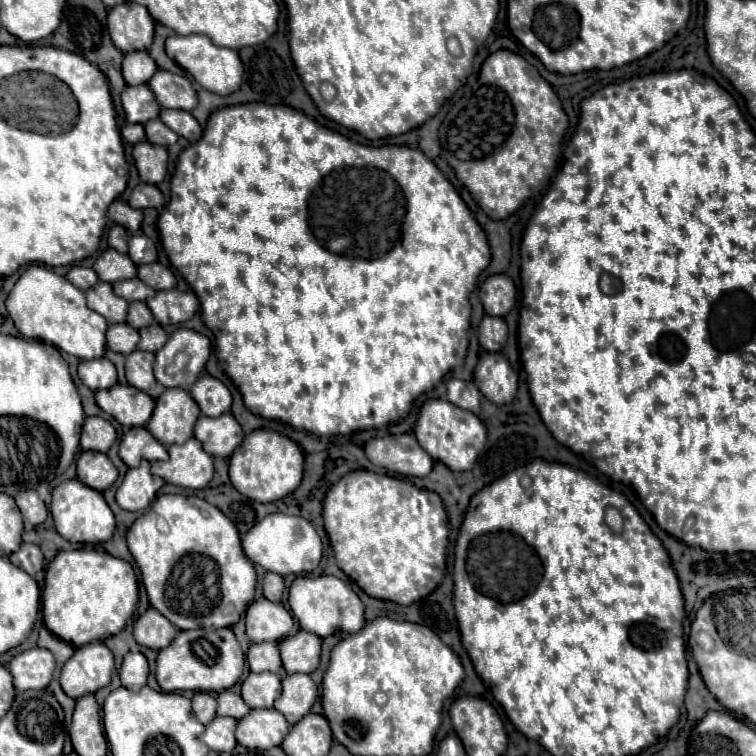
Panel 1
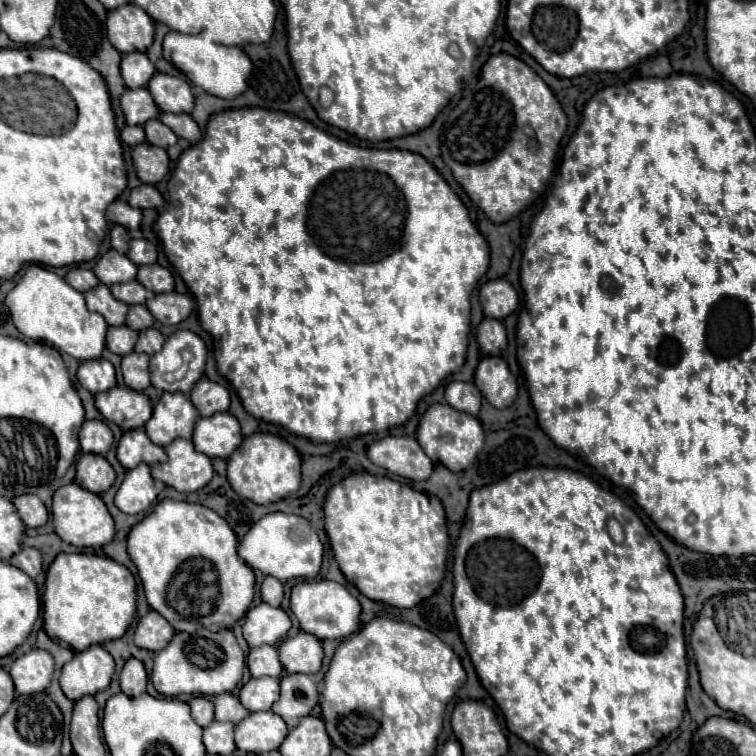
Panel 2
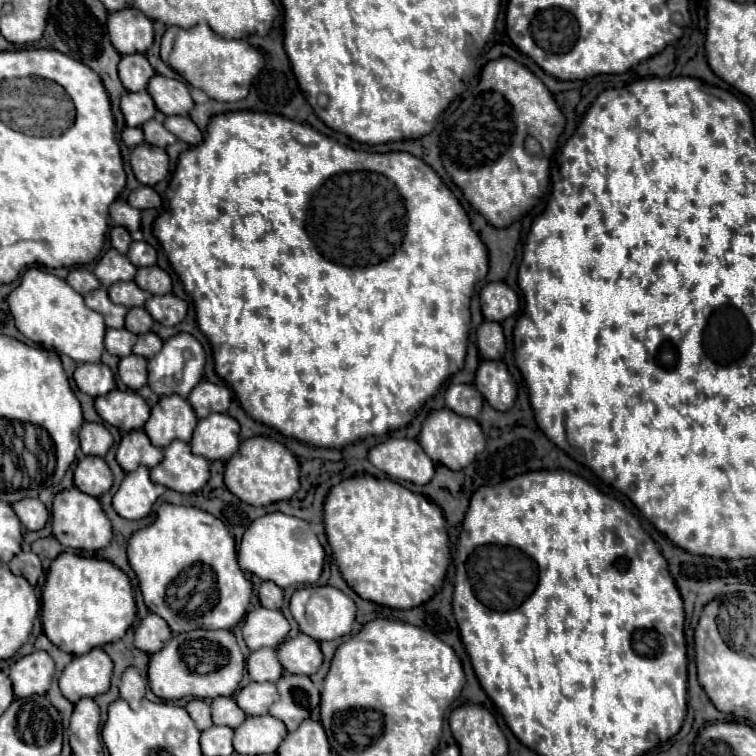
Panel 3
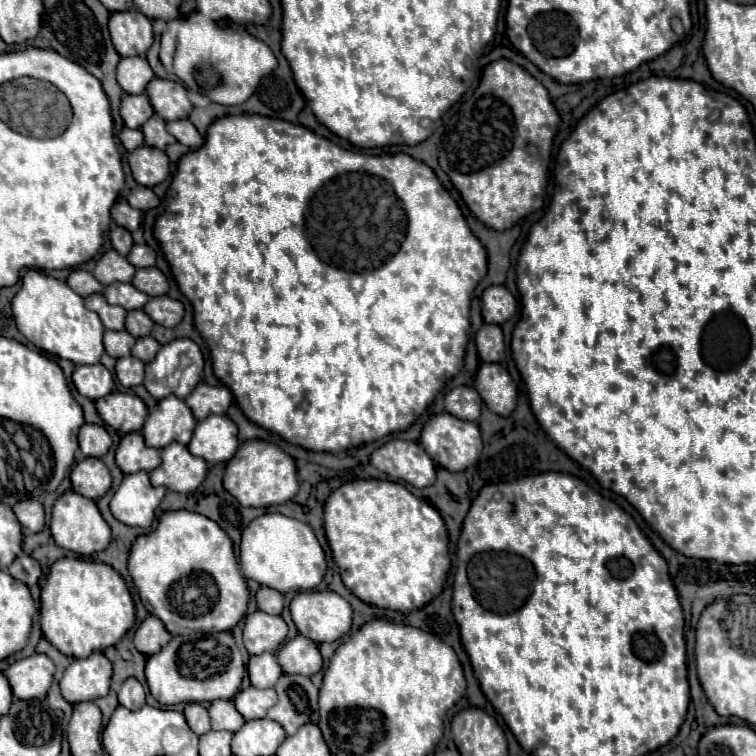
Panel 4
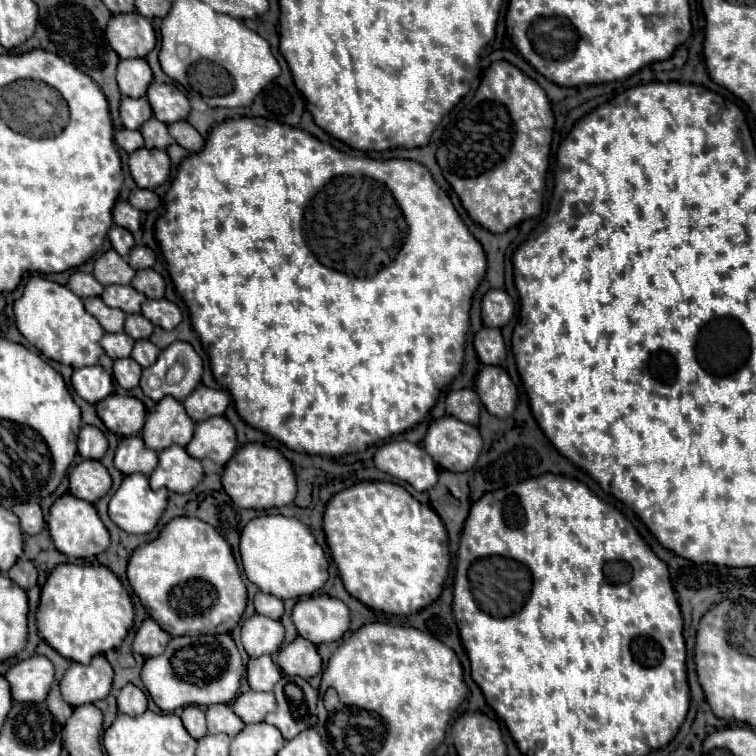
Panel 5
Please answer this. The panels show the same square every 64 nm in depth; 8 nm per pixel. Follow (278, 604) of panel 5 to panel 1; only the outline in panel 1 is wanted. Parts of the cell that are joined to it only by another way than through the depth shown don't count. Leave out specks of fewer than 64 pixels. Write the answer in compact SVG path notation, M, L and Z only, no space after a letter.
M268 572L266 578L264 578L264 598L268 598L270 602L280 602L282 592L284 592L282 576L276 576L276 574Z

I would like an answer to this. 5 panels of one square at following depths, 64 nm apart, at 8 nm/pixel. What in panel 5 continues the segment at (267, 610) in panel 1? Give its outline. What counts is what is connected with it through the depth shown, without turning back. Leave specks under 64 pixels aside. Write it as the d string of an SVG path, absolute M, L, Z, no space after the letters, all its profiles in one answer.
M254 614L242 624L242 646L250 658L278 652L284 640L284 628L280 620L268 620L268 616Z

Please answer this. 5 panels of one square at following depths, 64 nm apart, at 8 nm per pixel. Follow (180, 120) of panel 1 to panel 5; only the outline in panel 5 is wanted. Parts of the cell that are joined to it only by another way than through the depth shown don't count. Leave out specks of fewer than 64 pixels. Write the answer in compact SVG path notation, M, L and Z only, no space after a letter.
M184 120L184 122L176 122L176 124L170 124L168 130L170 130L172 138L174 138L180 146L184 146L186 150L190 150L190 152L200 152L200 150L204 148L204 138L202 138L186 120Z

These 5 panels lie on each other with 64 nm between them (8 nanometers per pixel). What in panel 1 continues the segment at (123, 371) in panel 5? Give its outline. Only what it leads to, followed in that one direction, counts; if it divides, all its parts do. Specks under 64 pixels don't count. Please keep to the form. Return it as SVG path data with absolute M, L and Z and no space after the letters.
M134 350L132 354L126 356L126 380L130 386L148 392L152 386L156 386L156 378L152 374L152 362L154 354L152 352L142 352Z

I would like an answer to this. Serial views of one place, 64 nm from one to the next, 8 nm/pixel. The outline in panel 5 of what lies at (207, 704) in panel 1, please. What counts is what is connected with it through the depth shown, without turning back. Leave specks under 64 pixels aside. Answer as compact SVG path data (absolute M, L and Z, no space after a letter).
M188 706L188 708L184 708L180 718L182 718L182 724L184 724L184 728L188 730L188 734L192 738L198 740L198 738L206 736L206 716L204 716L204 712L200 708Z

